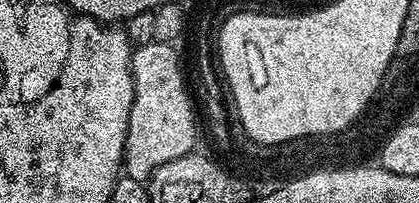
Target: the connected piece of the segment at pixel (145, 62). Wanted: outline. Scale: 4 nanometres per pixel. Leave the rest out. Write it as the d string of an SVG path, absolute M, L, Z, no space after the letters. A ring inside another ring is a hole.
M153 41L139 42L130 56L130 72L134 82L134 100L128 117L124 171L129 178L146 181L160 165L176 157L184 157L190 152L193 135L190 106L187 106L186 95L183 95L182 82L178 76L178 67L175 67L174 55L166 47L157 46Z

